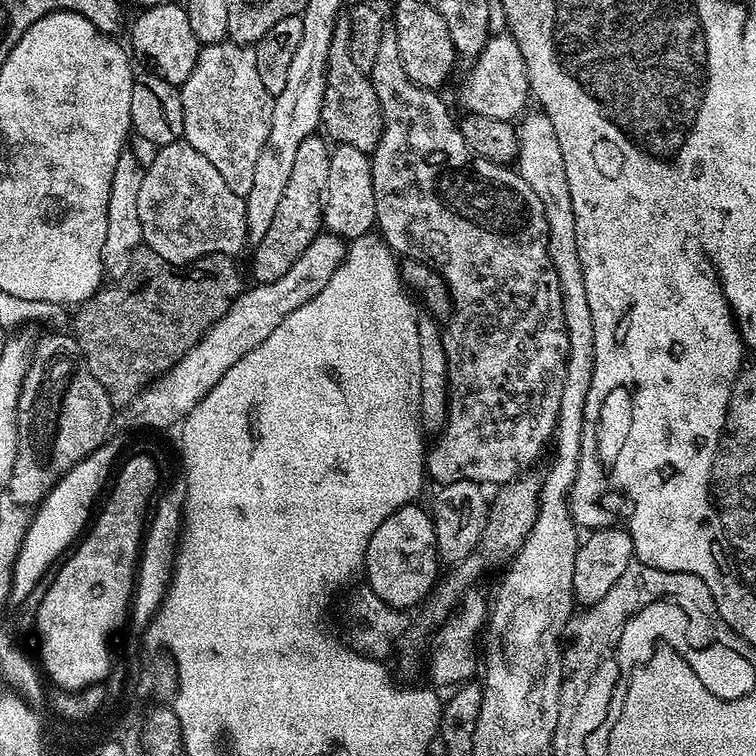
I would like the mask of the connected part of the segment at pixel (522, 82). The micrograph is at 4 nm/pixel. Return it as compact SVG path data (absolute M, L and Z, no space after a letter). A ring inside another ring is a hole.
M502 32L498 36L489 35L480 51L482 52L476 62L476 69L473 70L472 77L468 80L468 89L464 92L467 111L473 116L490 116L495 120L515 121L528 108L526 107L528 100L530 104L527 64L519 42L511 34Z

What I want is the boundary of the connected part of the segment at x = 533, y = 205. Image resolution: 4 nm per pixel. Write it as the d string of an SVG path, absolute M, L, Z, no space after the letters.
M387 42L380 49L378 59L370 71L374 94L378 94L380 109L384 114L384 134L380 145L371 157L373 192L376 199L375 227L385 244L396 253L397 257L417 260L436 271L444 280L452 297L454 319L456 324L443 325L442 335L448 363L448 412L447 420L439 429L440 437L436 440L432 452L426 456L426 472L437 480L437 485L453 484L468 480L474 485L496 484L503 486L525 475L540 460L544 447L553 443L558 422L562 388L566 381L568 362L568 340L565 315L563 313L562 290L559 278L550 266L548 259L548 228L546 210L538 195L525 182L519 172L511 167L495 164L470 150L466 138L460 132L457 117L452 117L450 109L437 91L418 86L404 72L400 61L400 51L395 43Z

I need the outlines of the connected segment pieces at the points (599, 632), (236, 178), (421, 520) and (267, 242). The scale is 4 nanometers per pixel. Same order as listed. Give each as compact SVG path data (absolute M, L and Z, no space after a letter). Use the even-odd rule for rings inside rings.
M633 562L614 588L600 602L584 612L585 616L576 624L572 641L569 644L567 641L562 652L564 681L560 689L596 688L596 684L608 684L608 680L616 680L616 664L612 664L612 644L616 644L616 636L620 636L620 624L624 624L624 616L628 616L628 612L636 612L640 604L648 604L648 600L660 600L660 596L664 596L665 602L678 602L678 606L682 606L682 614L692 616L692 632L700 632L700 645L728 644L732 652L749 651L748 643L741 636L736 636L718 614L706 582L696 576L687 576L684 572L673 572L670 576L672 584L656 584L656 580L668 580L669 576L670 573L666 570Z
M235 42L203 45L199 63L187 82L180 86L180 97L183 102L185 143L194 146L203 157L213 163L234 194L246 198L253 189L255 169L268 145L270 132L273 130L273 116L278 111L277 105L274 105L276 98L262 83L255 49Z
M401 503L394 514L374 530L366 546L362 572L368 575L367 587L378 594L382 602L397 610L412 610L433 591L438 580L436 564L436 535L431 515L416 504Z
M320 134L311 136L298 148L298 158L294 160L294 174L291 175L286 194L278 206L270 230L259 241L260 246L252 264L256 284L273 284L281 280L294 266L294 262L302 258L302 254L317 236L321 235L325 196L330 182L331 156L329 141Z

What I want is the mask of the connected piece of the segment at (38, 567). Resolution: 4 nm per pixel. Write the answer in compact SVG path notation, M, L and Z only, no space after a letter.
M116 434L111 435L108 440L92 451L86 459L76 463L56 483L54 490L50 492L43 503L37 507L12 571L11 594L9 596L9 605L11 607L18 607L19 604L24 602L30 591L34 590L34 587L41 581L46 570L59 561L58 556L68 546L70 548L77 541L78 532L83 531L85 524L91 517L90 507L93 506L99 496L107 478L109 481L112 471L119 461L118 454L123 444L123 440Z

